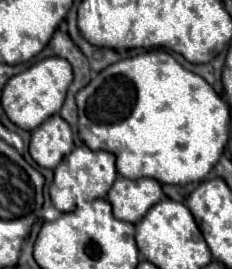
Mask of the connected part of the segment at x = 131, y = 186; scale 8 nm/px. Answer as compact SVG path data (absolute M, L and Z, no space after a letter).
M117 177L107 199L113 205L113 215L121 221L137 223L149 207L163 199L161 183L155 179L127 179Z

